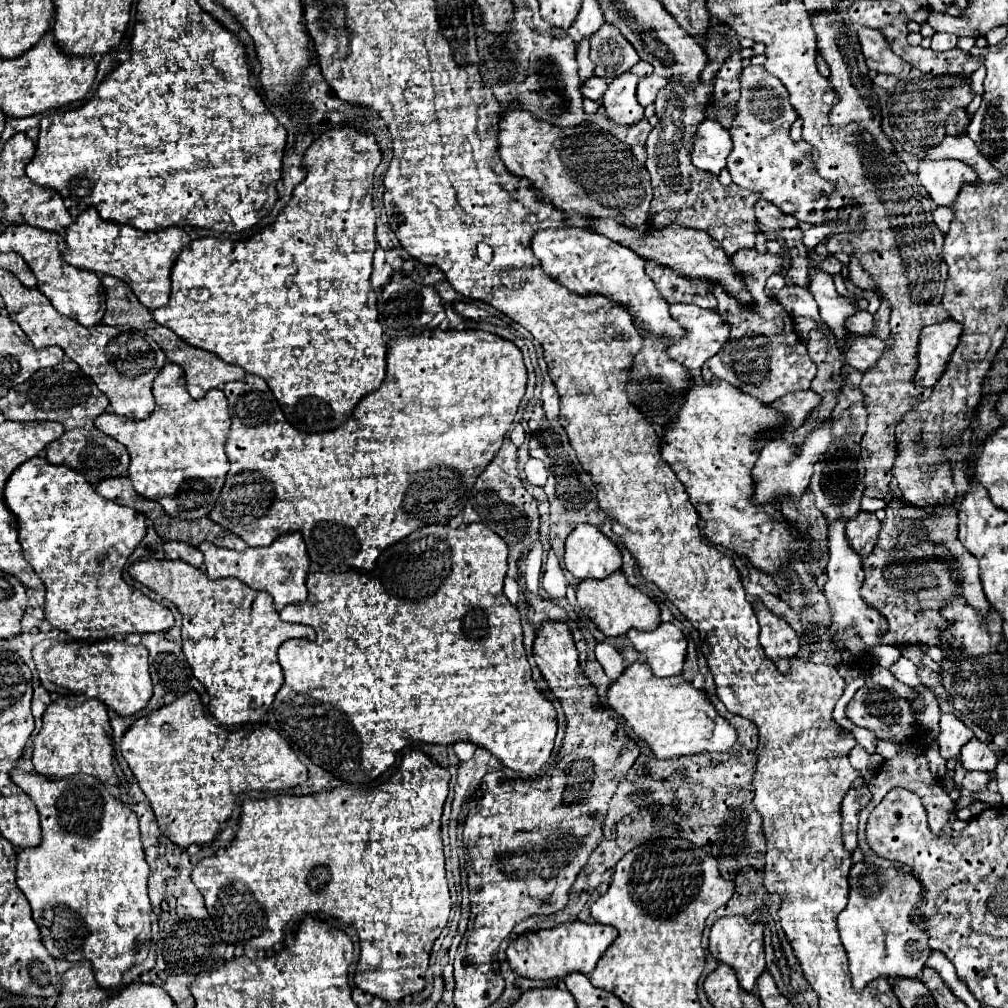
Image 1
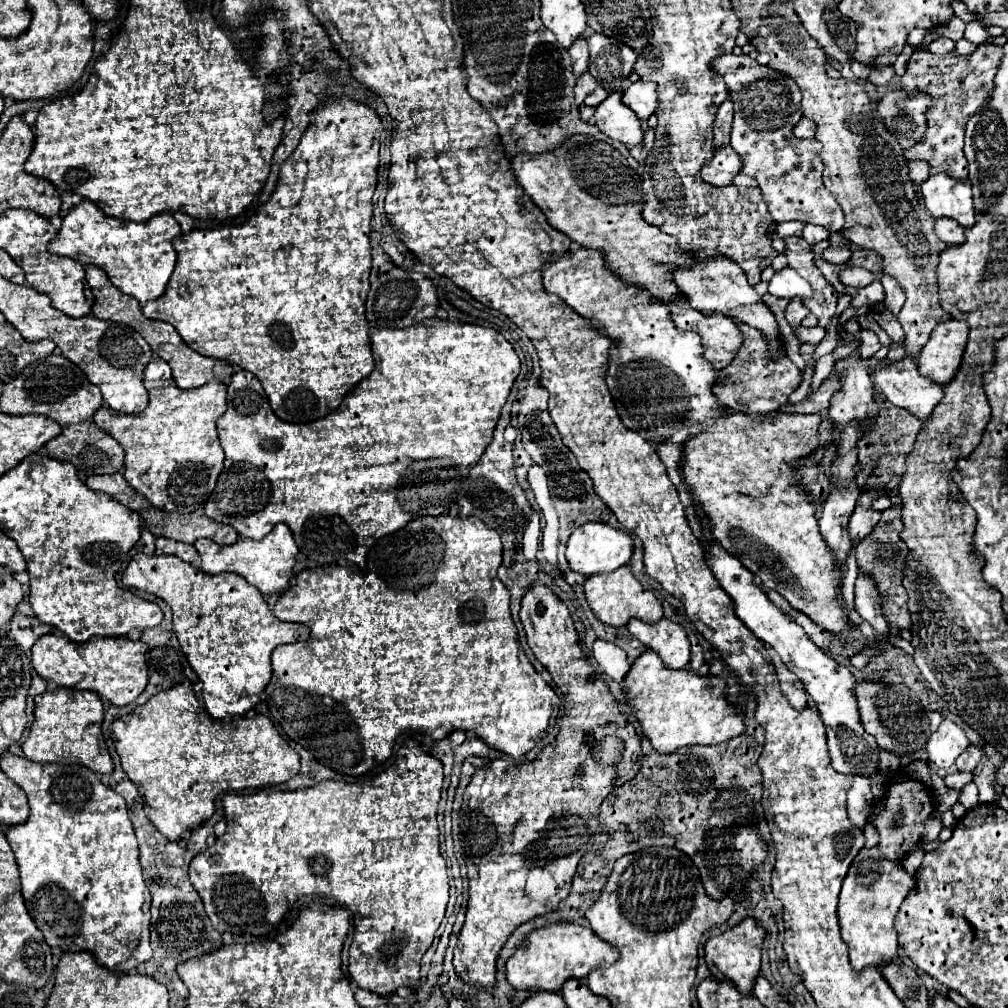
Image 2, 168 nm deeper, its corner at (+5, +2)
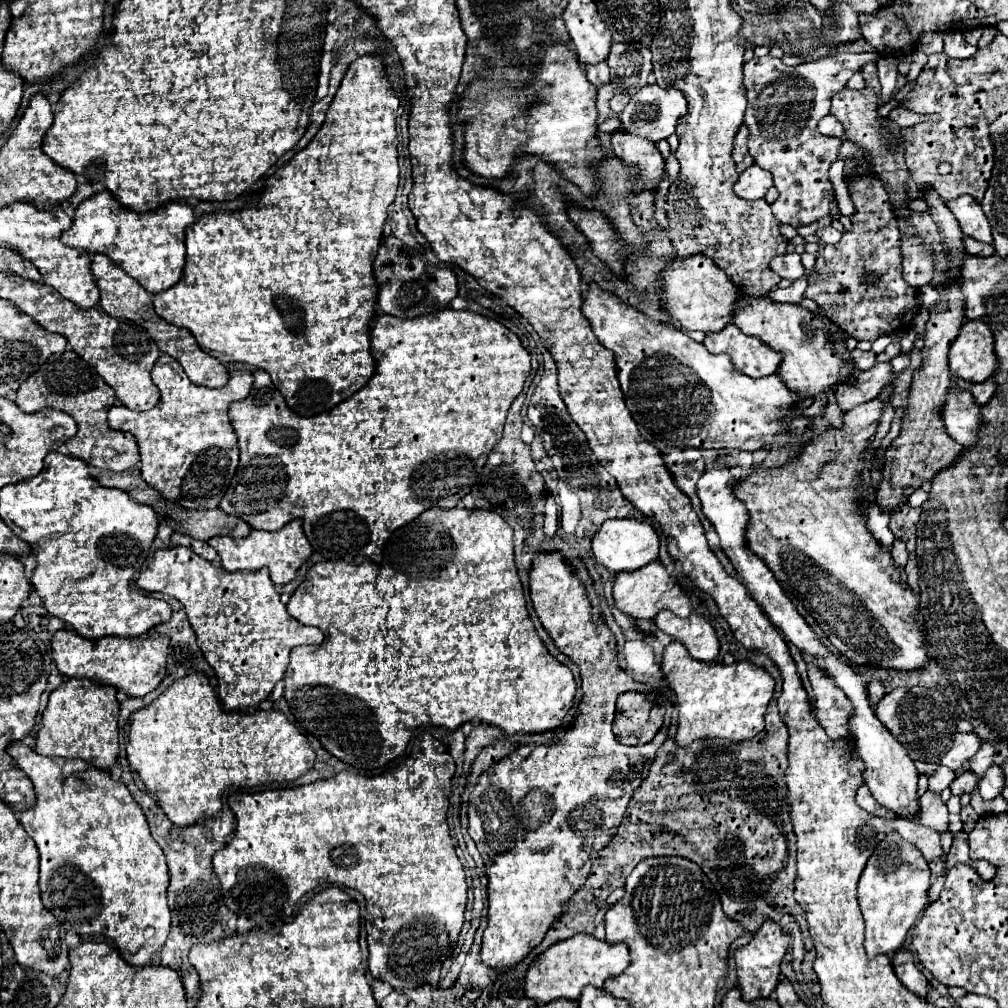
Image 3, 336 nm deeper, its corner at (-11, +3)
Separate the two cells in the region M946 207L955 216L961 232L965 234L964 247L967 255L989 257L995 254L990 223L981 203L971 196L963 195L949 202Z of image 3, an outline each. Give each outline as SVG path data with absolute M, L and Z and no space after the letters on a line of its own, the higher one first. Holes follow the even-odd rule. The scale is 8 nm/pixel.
M963 195L949 202L946 207L955 216L961 232L969 239L980 243L993 244L993 235L990 223L981 208L981 203L973 200L971 196Z
M969 236L964 237L964 247L969 256L989 257L995 254L993 244L980 243L969 239Z

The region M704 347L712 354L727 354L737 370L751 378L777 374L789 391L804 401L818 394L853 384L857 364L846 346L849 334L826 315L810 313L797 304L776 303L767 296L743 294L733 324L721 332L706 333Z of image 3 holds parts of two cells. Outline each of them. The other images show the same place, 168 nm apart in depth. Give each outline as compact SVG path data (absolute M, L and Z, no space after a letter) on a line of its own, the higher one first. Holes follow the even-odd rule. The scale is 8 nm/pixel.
M743 294L743 298L738 300L733 323L747 336L755 336L769 348L781 352L783 360L776 374L789 391L804 401L855 382L853 375L857 371L857 364L846 346L849 334L826 315L810 313L810 310L797 304L777 304L767 296Z
M728 324L721 332L706 333L704 347L712 354L727 354L737 370L751 378L776 374L783 357L755 336L747 336L738 326Z

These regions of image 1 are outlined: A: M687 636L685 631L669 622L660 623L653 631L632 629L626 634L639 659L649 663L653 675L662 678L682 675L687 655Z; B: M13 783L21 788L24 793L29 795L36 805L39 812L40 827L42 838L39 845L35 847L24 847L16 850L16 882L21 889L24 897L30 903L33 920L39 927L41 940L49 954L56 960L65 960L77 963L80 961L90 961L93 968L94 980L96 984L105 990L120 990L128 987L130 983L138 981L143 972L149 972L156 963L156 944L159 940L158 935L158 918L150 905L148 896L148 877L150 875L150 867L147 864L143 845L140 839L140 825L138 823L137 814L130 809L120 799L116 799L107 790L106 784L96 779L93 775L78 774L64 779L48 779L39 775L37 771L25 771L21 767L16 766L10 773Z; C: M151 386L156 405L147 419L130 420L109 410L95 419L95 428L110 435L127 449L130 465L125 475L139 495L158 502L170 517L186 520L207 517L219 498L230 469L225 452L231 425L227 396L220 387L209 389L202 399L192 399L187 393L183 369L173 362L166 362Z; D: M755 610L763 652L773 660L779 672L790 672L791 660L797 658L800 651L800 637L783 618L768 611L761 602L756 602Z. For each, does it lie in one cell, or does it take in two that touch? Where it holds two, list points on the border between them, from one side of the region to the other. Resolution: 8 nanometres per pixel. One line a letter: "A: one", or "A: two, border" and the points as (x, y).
A: one
B: one
C: one
D: one

